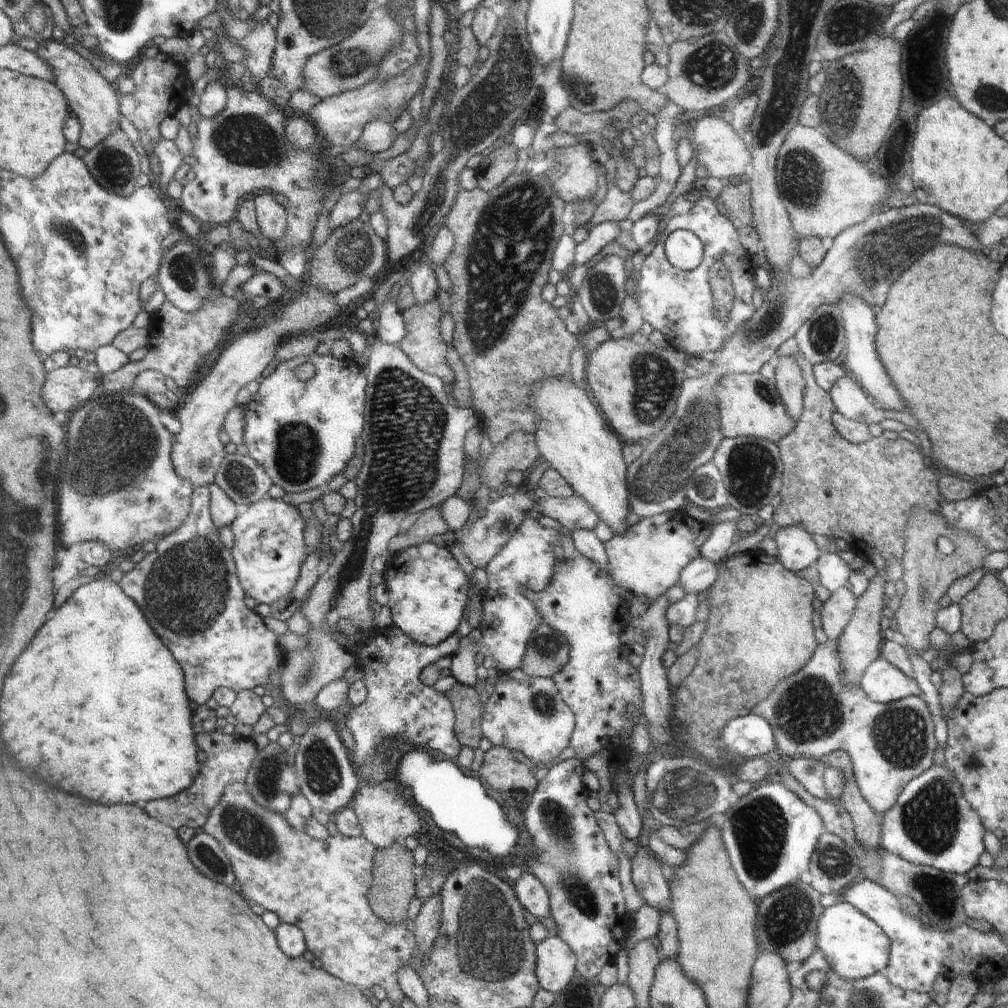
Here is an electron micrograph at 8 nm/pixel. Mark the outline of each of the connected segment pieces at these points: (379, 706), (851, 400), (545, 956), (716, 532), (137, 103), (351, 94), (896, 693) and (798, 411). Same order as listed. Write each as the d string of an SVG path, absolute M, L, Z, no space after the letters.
M394 624L390 627L377 626L375 629L371 629L368 639L366 639L366 634L363 634L363 638L356 648L356 653L358 653L358 666L365 674L367 697L360 706L356 705L351 708L352 712L346 717L345 723L348 730L352 732L356 743L355 752L349 752L350 760L362 782L370 783L368 780L378 782L384 778L384 752L386 752L384 746L388 744L392 744L394 748L406 746L436 751L442 758L456 762L462 746L455 735L455 714L452 705L444 693L440 693L423 683L422 670L424 667L435 663L442 656L451 656L455 653L459 649L461 638L460 632L455 632L437 645L427 647L412 640L403 629Z
M846 377L839 378L829 390L830 398L836 406L838 413L846 418L860 420L868 426L874 422L880 423L888 416L884 409L876 406L866 395L856 380Z
M550 934L539 942L537 952L538 966L535 972L540 988L554 994L562 992L576 972L576 952L556 934Z
M726 520L714 525L710 536L701 546L701 556L714 565L724 561L728 548L733 544L734 535L738 533L735 520Z
M160 52L153 59L145 59L140 65L133 66L134 70L129 76L136 82L138 90L135 94L124 94L121 104L124 115L132 121L142 135L144 146L154 172L161 176L160 160L154 155L154 142L162 139L160 126L168 116L175 116L180 107L186 103L188 94L193 88L192 82L186 77L186 66L181 65L173 56Z
M421 61L420 67L405 71L402 75L384 83L374 80L374 82L366 83L363 87L318 101L317 105L310 108L306 114L302 113L301 115L311 123L316 136L320 140L324 140L324 144L344 146L344 148L350 149L369 120L380 119L392 123L400 117L404 110L407 110L406 106L423 82L422 65L423 61Z
M880 656L864 671L861 688L877 703L891 703L910 695L922 694L916 679L906 676Z
M781 356L775 365L775 384L787 411L797 421L803 414L803 390L805 382L799 364L790 357Z

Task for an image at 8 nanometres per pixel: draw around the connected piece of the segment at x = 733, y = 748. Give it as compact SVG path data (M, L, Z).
M754 714L728 720L721 738L736 759L766 757L768 752L777 748L775 734L768 721Z

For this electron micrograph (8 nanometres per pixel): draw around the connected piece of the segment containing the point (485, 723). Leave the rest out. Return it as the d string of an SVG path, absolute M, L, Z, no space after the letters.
M522 669L501 673L502 678L494 685L494 692L484 704L485 711L481 722L483 736L488 738L492 745L518 750L532 762L542 763L539 767L542 767L543 763L554 762L558 754L568 746L568 740L571 740L570 734L574 730L574 710L563 699L558 685L551 678L533 677Z

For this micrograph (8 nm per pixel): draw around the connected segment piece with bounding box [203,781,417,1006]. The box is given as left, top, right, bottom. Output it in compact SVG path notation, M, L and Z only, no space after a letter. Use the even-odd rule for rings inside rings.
M246 781L228 787L203 830L224 845L246 898L254 904L260 904L264 910L276 913L282 923L297 926L306 938L308 950L322 962L326 972L340 976L340 980L348 980L348 984L354 984L361 990L382 986L393 1005L401 1004L406 996L398 984L398 971L410 965L417 942L408 920L398 924L389 923L377 917L369 905L369 890L374 882L374 845L362 835L347 837L337 833L318 840L306 831L297 833L282 813L259 804Z

